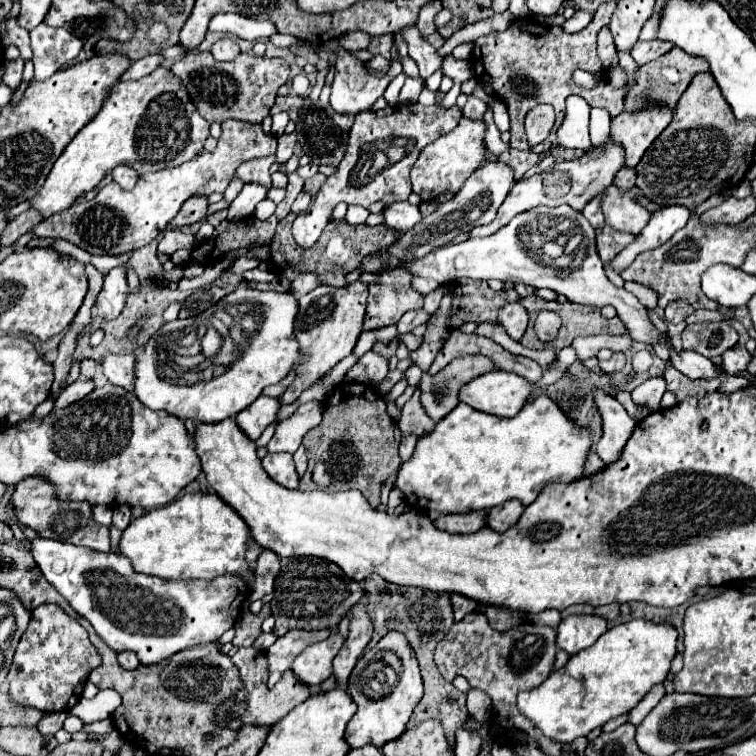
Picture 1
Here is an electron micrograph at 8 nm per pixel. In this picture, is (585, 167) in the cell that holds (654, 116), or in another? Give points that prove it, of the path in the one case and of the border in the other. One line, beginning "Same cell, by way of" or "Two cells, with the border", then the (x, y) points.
Two cells, with the border (610, 140), (612, 142), (615, 142), (615, 145), (620, 145), (624, 149), (623, 168)

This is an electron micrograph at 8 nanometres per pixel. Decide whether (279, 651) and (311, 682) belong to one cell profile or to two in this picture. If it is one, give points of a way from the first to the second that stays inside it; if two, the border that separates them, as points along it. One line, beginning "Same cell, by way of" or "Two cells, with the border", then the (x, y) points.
Two cells, with the border (291, 670), (297, 655), (300, 655), (307, 647), (328, 639), (331, 636), (332, 628)

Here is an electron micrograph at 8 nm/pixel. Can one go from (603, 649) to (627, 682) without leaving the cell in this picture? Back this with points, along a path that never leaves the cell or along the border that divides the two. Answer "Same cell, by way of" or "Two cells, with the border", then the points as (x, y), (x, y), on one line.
Same cell, by way of (611, 667)

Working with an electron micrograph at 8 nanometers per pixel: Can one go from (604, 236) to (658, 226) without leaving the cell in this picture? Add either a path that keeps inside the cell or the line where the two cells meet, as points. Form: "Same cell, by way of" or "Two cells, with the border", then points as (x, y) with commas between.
Two cells, with the border (611, 262), (625, 247), (627, 247), (627, 245), (630, 245), (635, 240), (635, 236)

